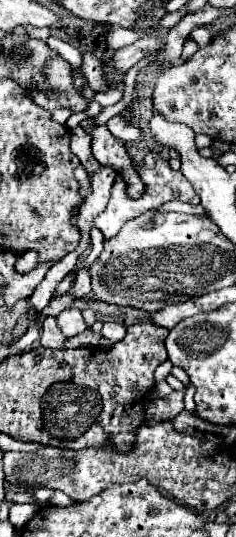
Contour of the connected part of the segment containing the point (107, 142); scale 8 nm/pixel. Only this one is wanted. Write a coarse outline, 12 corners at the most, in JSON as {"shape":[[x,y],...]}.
{"shape":[[84,119],[96,161],[114,167],[136,199],[144,185],[124,149],[106,125]]}

